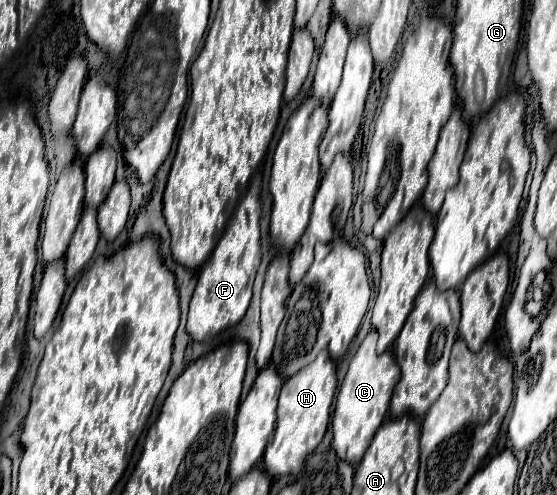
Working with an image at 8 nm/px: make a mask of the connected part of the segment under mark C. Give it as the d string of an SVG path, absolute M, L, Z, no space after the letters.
M371 329L349 363L349 369L339 387L335 411L333 411L333 449L337 451L341 459L353 465L361 461L365 449L371 443L371 437L383 423L385 413L389 409L389 399L399 381L399 366L392 353L387 350L377 355L375 345L377 345L377 331Z

